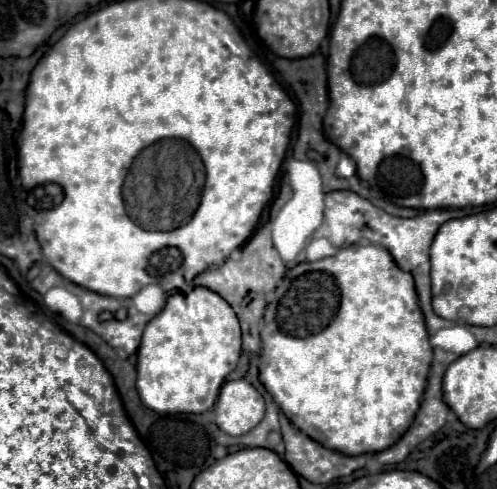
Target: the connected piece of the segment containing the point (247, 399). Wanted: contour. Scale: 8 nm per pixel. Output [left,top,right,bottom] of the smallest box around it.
[214,379,264,437]

